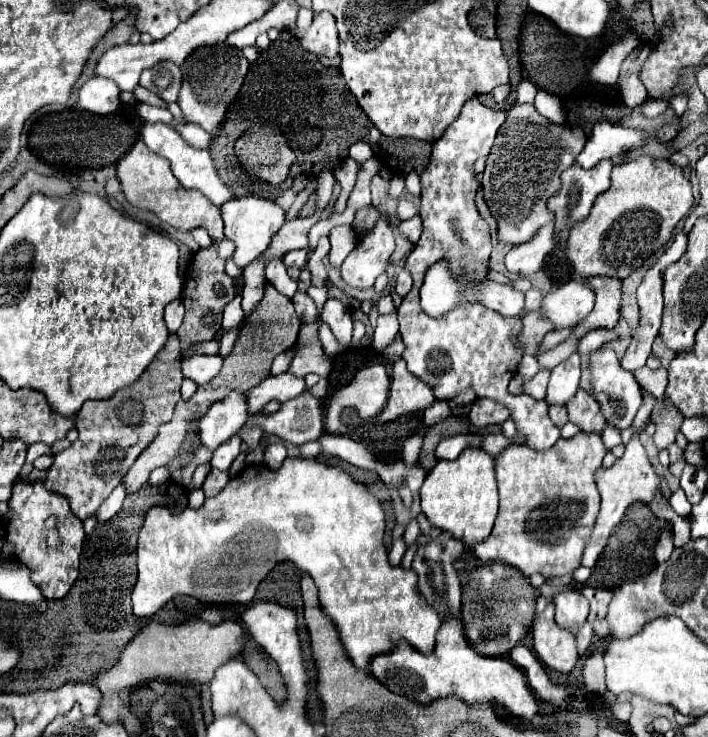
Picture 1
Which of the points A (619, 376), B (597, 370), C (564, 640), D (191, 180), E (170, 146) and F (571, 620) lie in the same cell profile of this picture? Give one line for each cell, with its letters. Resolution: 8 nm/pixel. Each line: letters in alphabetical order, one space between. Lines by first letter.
A B
C
D E
F

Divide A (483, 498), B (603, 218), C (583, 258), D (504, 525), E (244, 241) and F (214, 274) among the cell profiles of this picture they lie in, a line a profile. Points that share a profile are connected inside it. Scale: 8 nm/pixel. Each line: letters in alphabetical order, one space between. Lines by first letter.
A
B C
D
E
F

